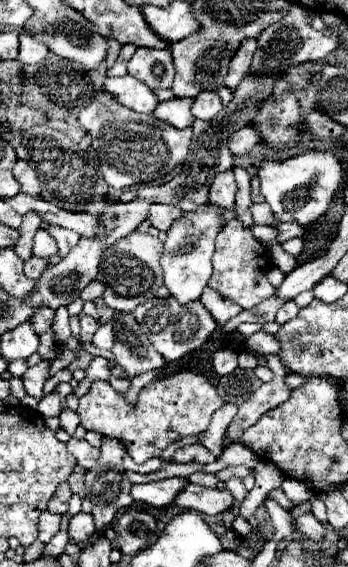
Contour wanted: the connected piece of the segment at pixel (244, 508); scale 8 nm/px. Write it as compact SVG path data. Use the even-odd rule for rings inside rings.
M259 460L253 470L255 470L255 488L249 492L249 496L245 498L245 502L241 504L241 510L239 510L239 514L246 520L267 498L267 494L271 490L275 490L277 486L281 486L281 482L285 480L285 474L273 462L267 462L267 460Z

